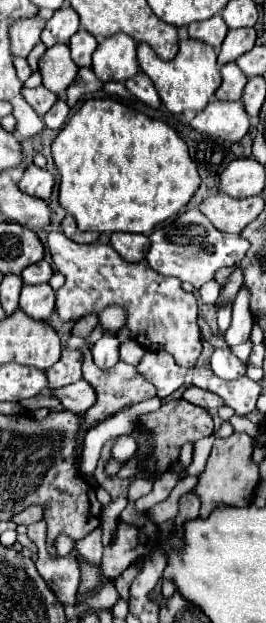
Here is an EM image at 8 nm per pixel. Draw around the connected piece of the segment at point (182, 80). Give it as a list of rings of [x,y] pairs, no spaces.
[[[193,38],[181,40],[177,56],[169,62],[161,60],[149,44],[141,42],[141,44],[137,44],[137,62],[139,62],[141,70],[153,80],[161,102],[167,106],[169,112],[175,112],[175,114],[179,114],[183,110],[201,112],[209,104],[211,96],[215,94],[215,90],[221,84],[217,54],[209,44],[205,44],[201,40],[193,40]]]

